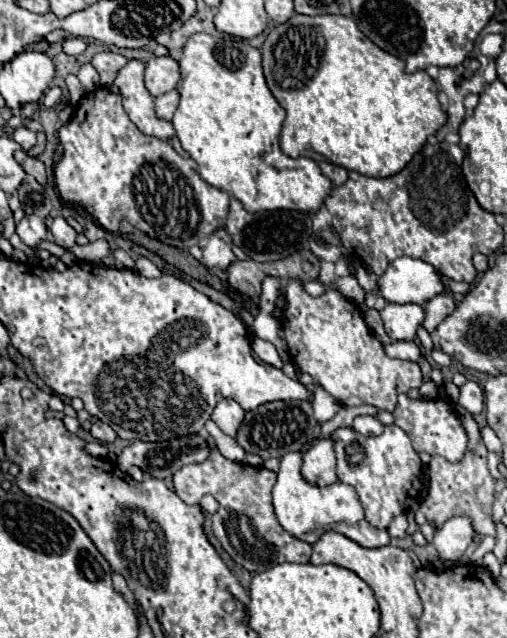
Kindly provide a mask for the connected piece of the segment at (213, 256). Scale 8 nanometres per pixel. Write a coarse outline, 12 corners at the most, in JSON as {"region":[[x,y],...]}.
{"region":[[220,228],[208,238],[202,260],[226,270],[236,260],[232,238]]}

